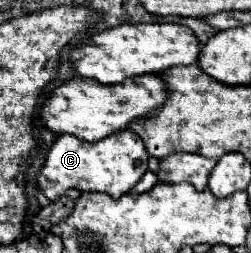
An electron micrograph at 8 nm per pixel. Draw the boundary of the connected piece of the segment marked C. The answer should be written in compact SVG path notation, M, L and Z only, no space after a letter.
M130 128L120 130L120 134L112 134L100 142L84 142L74 134L58 136L54 146L46 156L46 164L38 174L38 184L42 192L52 200L58 202L70 188L98 190L118 198L124 192L130 192L132 186L142 178L148 170L148 150L140 136L136 136Z

